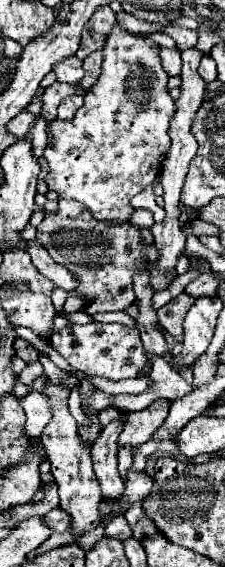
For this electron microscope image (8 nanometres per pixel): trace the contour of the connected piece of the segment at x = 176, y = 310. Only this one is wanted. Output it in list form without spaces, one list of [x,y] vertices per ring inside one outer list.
[[[180,293],[178,297],[174,297],[170,303],[166,303],[164,307],[158,309],[158,321],[160,325],[176,339],[183,341],[183,321],[189,309],[195,303],[195,298]]]

